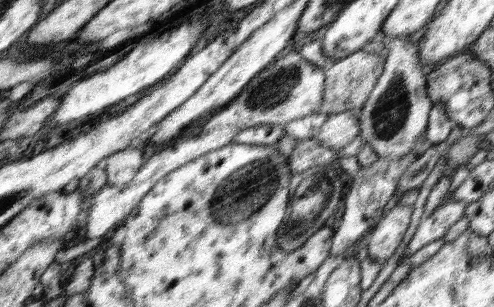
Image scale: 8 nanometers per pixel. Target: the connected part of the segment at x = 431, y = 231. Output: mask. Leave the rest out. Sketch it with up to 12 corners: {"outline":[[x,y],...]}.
{"outline":[[447,202],[420,221],[408,258],[441,240],[463,218],[469,202]]}

